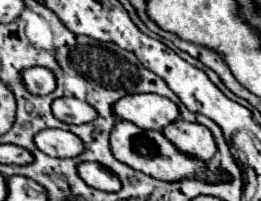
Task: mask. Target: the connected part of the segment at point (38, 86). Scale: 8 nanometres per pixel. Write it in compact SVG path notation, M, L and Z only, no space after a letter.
M31 67L31 69L25 69L21 75L23 75L27 89L33 95L47 95L47 93L55 91L55 87L57 87L55 73L45 67Z

